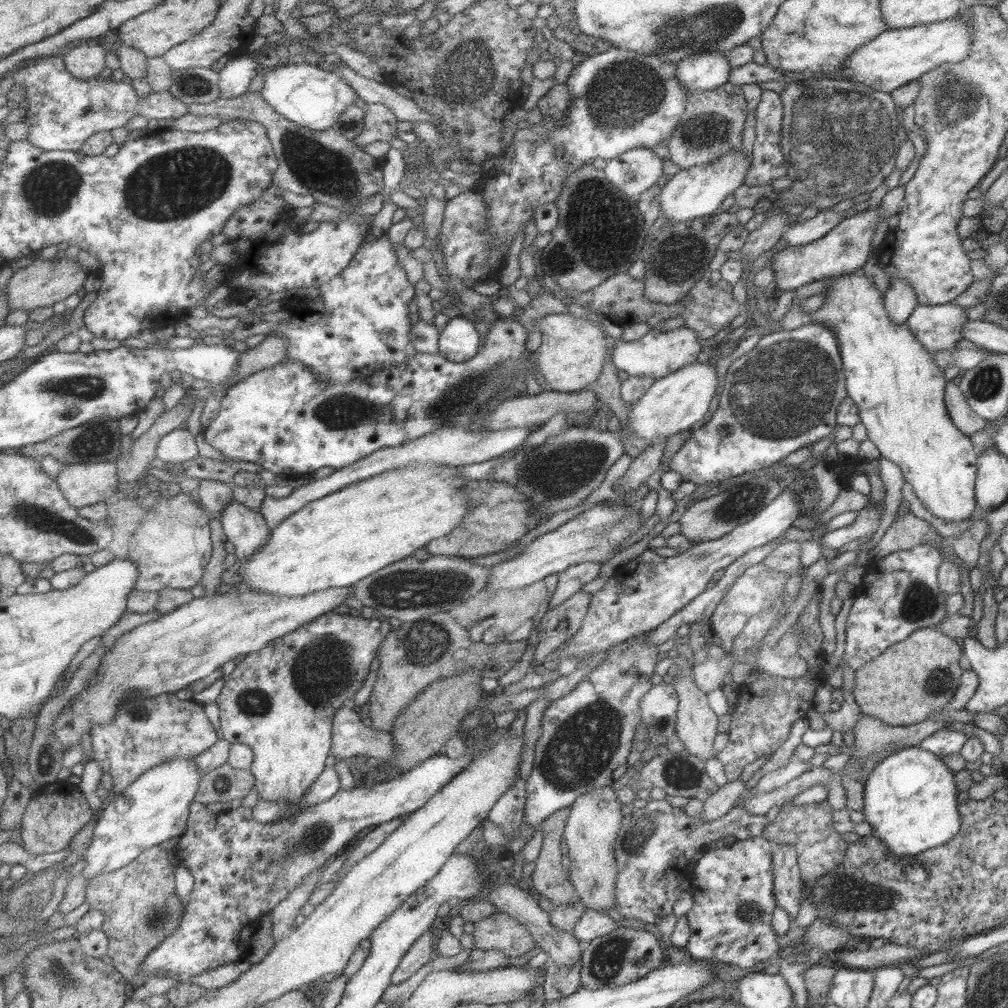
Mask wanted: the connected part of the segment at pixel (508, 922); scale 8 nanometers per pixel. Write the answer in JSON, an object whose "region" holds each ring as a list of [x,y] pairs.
{"region":[[[503,911],[476,923],[473,936],[476,948],[503,950],[510,957],[523,956],[538,946],[525,924]]]}

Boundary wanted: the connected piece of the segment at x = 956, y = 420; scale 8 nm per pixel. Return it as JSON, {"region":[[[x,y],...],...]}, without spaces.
{"region":[[[950,380],[945,383],[943,400],[951,422],[953,422],[963,434],[970,435],[971,433],[983,430],[983,428],[987,426],[988,421],[977,416],[977,414],[971,410],[959,387],[951,383]]]}

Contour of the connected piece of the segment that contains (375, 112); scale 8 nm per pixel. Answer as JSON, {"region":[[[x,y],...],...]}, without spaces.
{"region":[[[375,103],[366,106],[366,127],[359,135],[356,142],[363,148],[371,142],[383,140],[389,142],[398,137],[401,132],[399,128],[399,118],[389,106]]]}

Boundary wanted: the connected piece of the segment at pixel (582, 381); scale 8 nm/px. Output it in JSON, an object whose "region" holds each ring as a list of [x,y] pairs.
{"region":[[[570,313],[549,314],[539,323],[542,344],[536,356],[547,388],[564,393],[589,389],[606,364],[606,340],[602,329],[585,316],[577,317]]]}

